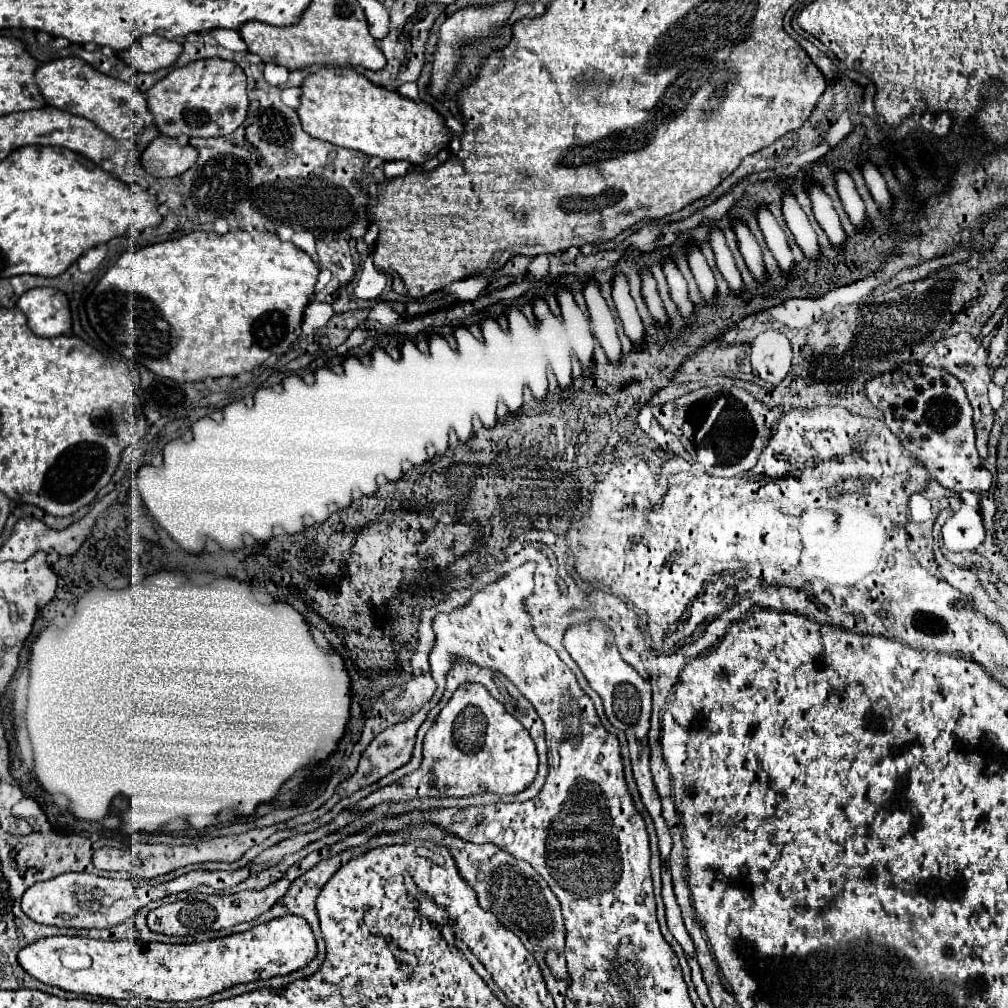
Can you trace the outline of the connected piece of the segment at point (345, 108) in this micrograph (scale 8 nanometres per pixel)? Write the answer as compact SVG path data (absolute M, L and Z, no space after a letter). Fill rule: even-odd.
M321 68L309 74L301 84L301 104L297 114L301 118L303 130L317 140L359 150L367 156L379 156L381 160L407 160L413 166L423 166L451 140L451 132L447 130L443 118L429 104L413 102L409 98L401 98L397 92L379 88L351 68Z

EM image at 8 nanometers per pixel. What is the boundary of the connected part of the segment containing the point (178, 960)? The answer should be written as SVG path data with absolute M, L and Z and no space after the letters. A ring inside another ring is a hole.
M281 916L247 932L193 944L49 936L25 946L17 958L27 974L43 984L57 986L67 992L113 1000L139 996L151 1000L187 1002L207 998L241 982L289 974L313 960L315 952L315 936L309 924L299 916Z

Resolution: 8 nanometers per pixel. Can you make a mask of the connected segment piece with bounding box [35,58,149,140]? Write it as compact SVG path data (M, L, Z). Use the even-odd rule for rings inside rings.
M57 58L35 70L35 82L43 100L59 110L83 116L117 140L133 140L147 122L145 96L123 80L105 76L81 58Z

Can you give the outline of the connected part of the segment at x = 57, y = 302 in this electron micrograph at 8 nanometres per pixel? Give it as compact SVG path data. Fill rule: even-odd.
M55 288L27 290L17 300L17 308L27 316L27 326L37 336L59 336L71 328L69 302Z

